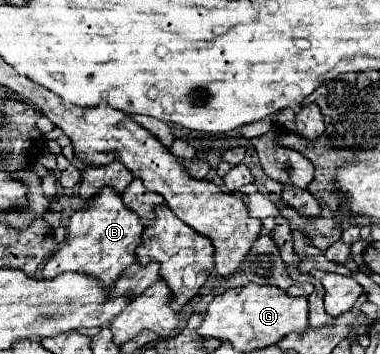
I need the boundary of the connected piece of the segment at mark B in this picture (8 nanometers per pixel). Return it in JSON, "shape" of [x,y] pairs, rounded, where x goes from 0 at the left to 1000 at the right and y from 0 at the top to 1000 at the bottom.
{"shape":[[[271,525],[261,548],[250,548],[229,571],[229,582],[192,599],[176,650],[182,655],[171,689],[129,729],[113,757],[113,780],[139,785],[166,768],[224,768],[250,780],[276,814],[287,814],[292,797],[303,797],[303,785],[313,785],[313,774],[361,734],[355,701],[371,689],[376,627],[324,576],[308,537]]]}

